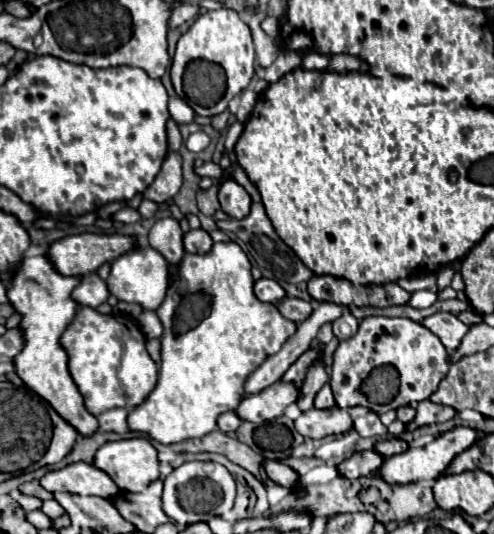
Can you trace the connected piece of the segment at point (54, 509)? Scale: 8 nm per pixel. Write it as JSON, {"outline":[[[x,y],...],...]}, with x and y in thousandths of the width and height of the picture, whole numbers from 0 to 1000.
{"outline":[[[93,936],[89,948],[85,948],[85,959],[97,966],[97,970],[117,970],[130,963],[130,951],[113,940],[113,936]]]}

